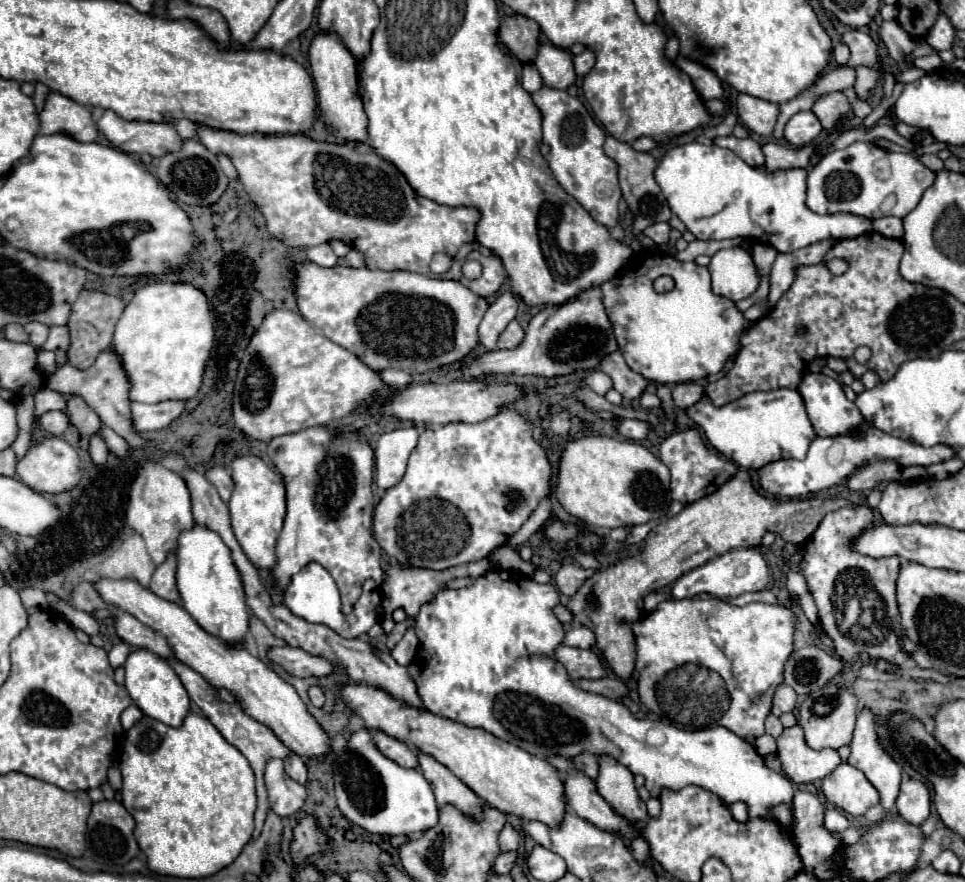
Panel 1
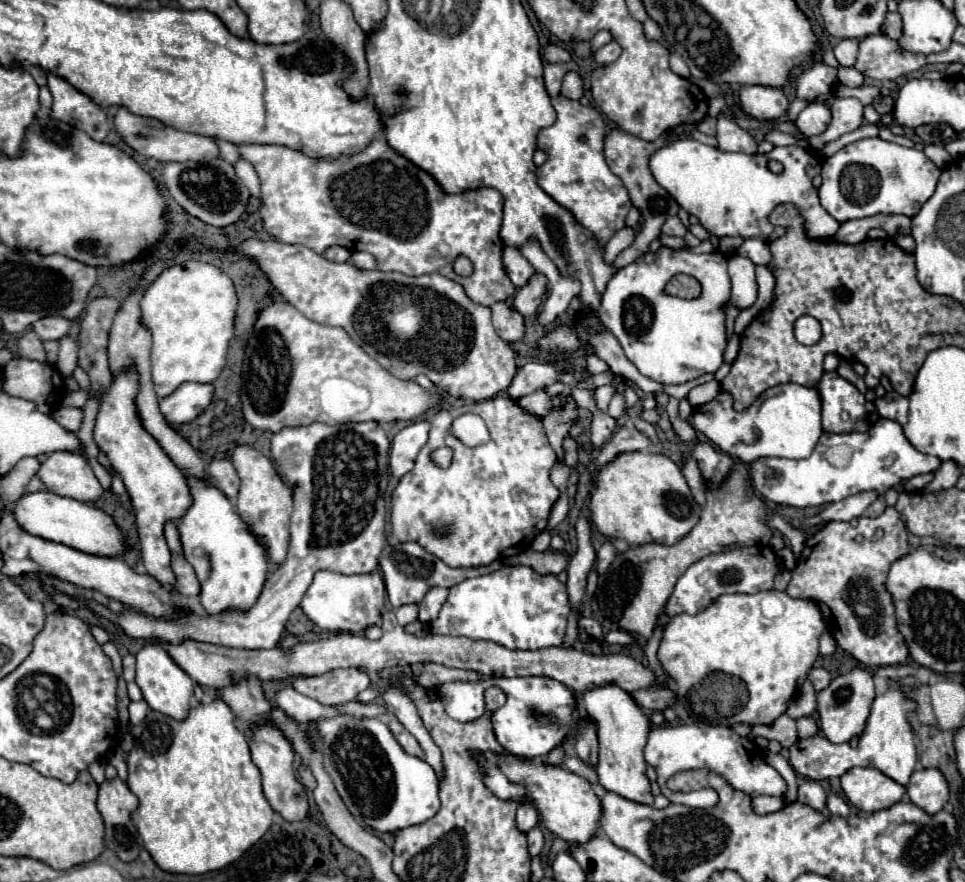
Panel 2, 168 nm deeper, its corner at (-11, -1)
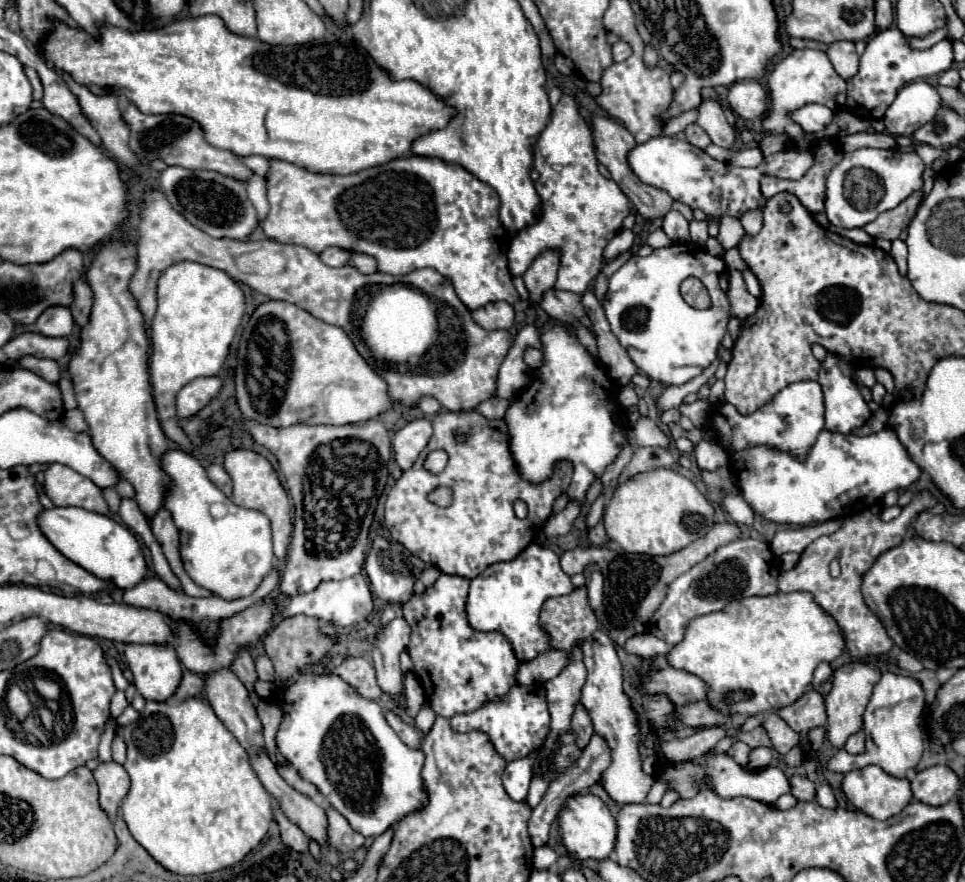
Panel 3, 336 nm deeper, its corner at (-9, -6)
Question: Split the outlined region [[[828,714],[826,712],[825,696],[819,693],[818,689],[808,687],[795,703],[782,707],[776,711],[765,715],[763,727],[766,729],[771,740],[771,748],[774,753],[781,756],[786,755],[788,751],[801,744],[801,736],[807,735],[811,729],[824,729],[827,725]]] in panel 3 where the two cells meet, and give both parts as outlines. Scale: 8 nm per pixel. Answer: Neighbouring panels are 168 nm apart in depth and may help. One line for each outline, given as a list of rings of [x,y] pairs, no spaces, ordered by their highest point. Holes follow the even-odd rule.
[[[811,687],[795,703],[776,710],[776,713],[793,731],[801,735],[807,735],[814,728],[824,729],[828,721],[825,696]]]
[[[773,711],[765,715],[763,727],[766,729],[768,736],[771,740],[771,748],[774,753],[781,756],[786,755],[788,751],[801,744],[801,734],[793,731],[783,719]]]

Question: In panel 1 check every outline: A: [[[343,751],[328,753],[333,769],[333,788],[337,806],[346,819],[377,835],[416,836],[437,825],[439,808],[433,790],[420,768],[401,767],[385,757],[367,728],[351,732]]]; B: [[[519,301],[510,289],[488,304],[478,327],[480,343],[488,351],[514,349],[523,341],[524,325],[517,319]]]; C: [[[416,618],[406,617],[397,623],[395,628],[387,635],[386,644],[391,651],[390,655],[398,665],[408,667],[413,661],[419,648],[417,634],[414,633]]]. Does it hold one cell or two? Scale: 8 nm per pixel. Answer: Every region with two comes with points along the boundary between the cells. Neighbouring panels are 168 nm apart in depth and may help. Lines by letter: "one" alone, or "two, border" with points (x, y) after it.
A: one
B: two, border (516, 319), (513, 319), (500, 332), (496, 340), (496, 349)
C: two, border (413, 628), (410, 627), (402, 635), (392, 647), (392, 650)

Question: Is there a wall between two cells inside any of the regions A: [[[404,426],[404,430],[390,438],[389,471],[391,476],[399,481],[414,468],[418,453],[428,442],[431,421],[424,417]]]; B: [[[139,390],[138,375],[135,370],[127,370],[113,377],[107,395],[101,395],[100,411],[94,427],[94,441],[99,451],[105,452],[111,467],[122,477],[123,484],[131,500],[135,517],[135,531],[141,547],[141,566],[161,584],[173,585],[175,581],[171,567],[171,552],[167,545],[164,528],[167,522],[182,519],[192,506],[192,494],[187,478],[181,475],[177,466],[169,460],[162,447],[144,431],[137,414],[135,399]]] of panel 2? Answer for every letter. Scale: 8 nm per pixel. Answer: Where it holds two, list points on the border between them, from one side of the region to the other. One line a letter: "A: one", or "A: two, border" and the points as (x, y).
A: one
B: one

